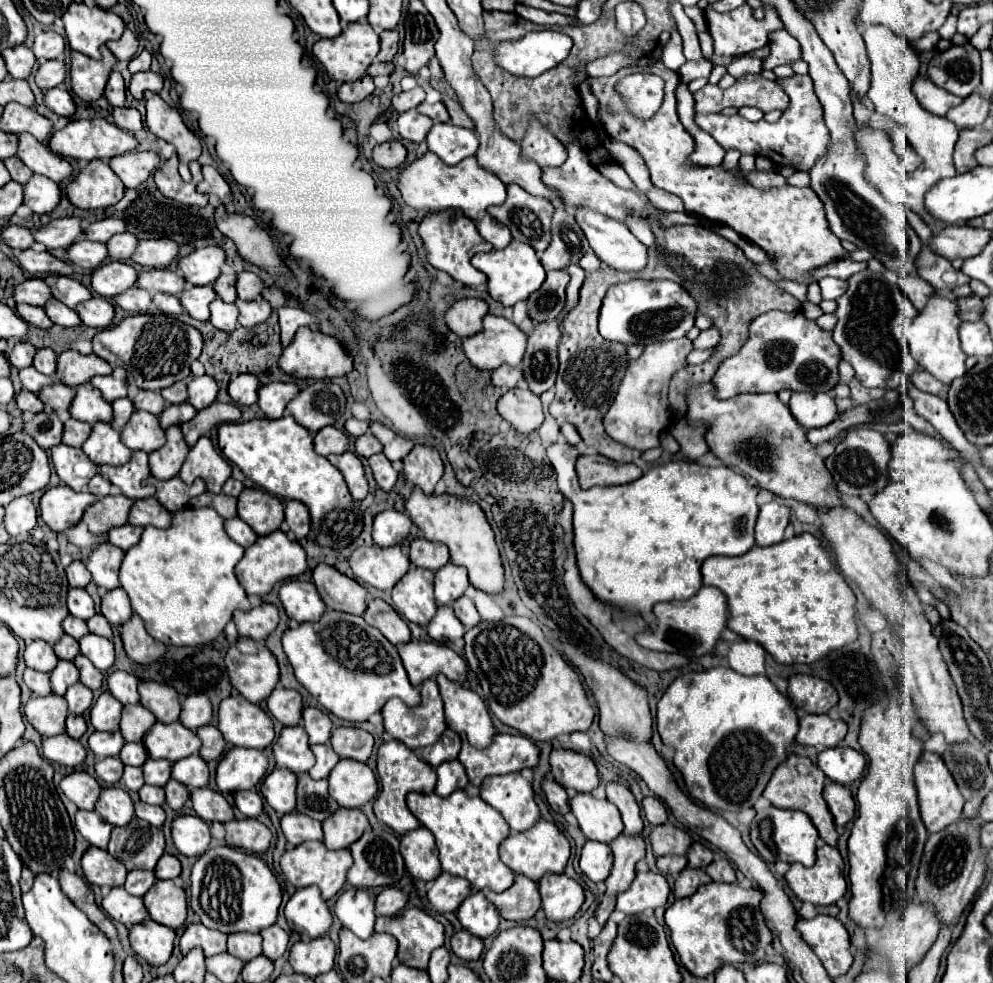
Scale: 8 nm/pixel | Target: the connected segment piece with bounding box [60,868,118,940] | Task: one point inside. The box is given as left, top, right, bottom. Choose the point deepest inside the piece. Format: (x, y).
(79, 892)

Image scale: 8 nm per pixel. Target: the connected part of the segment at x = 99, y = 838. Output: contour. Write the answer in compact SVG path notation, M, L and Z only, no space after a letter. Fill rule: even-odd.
M78 810L76 812L76 828L92 846L106 850L112 826L104 818L100 818L100 814L96 814L94 810L92 812Z

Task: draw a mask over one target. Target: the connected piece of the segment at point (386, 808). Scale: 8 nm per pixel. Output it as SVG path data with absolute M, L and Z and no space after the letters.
M390 740L384 742L378 748L378 776L380 776L380 794L374 800L374 814L380 822L384 822L386 826L390 826L396 834L406 834L410 830L416 830L420 826L418 818L412 816L412 812L406 806L406 794L408 792L420 792L420 794L430 794L434 792L434 784L436 784L436 772L432 766L428 766L426 762L418 760L416 754L404 746L398 740Z

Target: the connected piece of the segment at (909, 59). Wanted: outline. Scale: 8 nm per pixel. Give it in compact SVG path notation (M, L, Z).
M856 16L856 26L864 38L868 60L872 64L868 98L874 104L876 112L886 114L888 118L892 118L896 124L900 124L906 130L906 136L910 140L914 152L922 160L922 164L918 168L922 168L926 172L926 176L936 176L936 182L956 176L952 154L954 154L954 146L958 140L958 128L948 118L934 116L918 104L916 96L912 92L912 84L918 76L920 62L918 62L916 52L912 50L912 46L908 44L906 38L896 36L896 32L892 32L880 24L864 24L862 20L858 20L858 16Z

